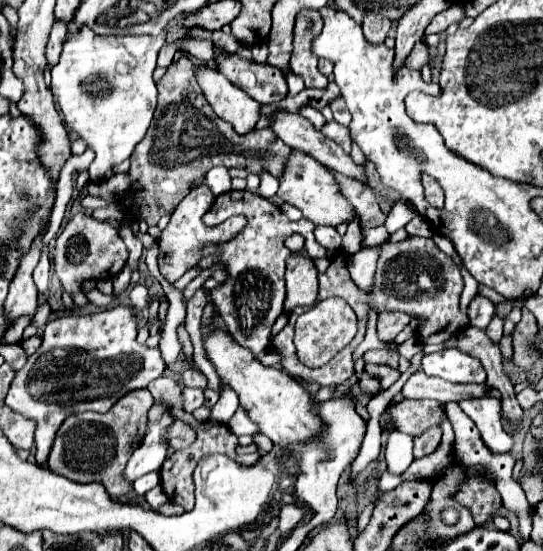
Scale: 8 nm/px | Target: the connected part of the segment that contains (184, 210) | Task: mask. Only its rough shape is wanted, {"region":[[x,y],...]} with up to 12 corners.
{"region":[[196,187],[162,231],[158,265],[174,283],[224,239],[206,227],[212,191]]}

